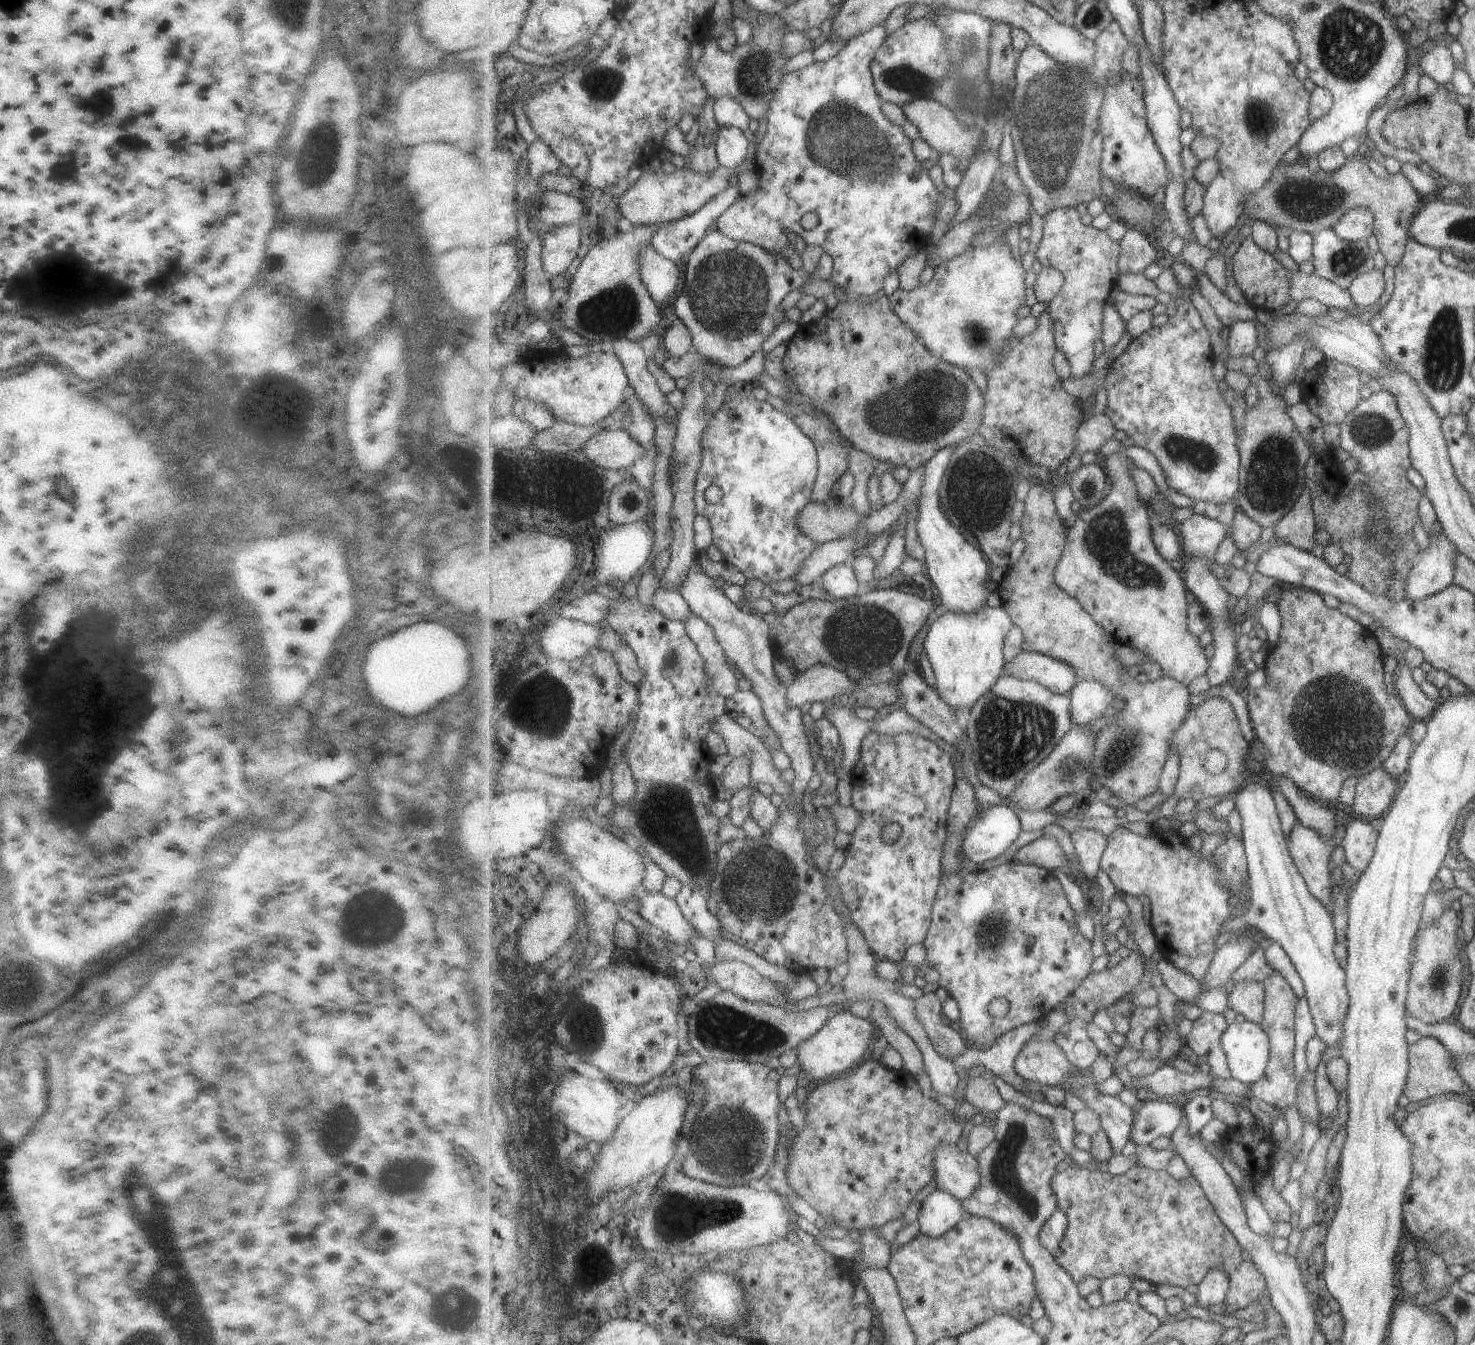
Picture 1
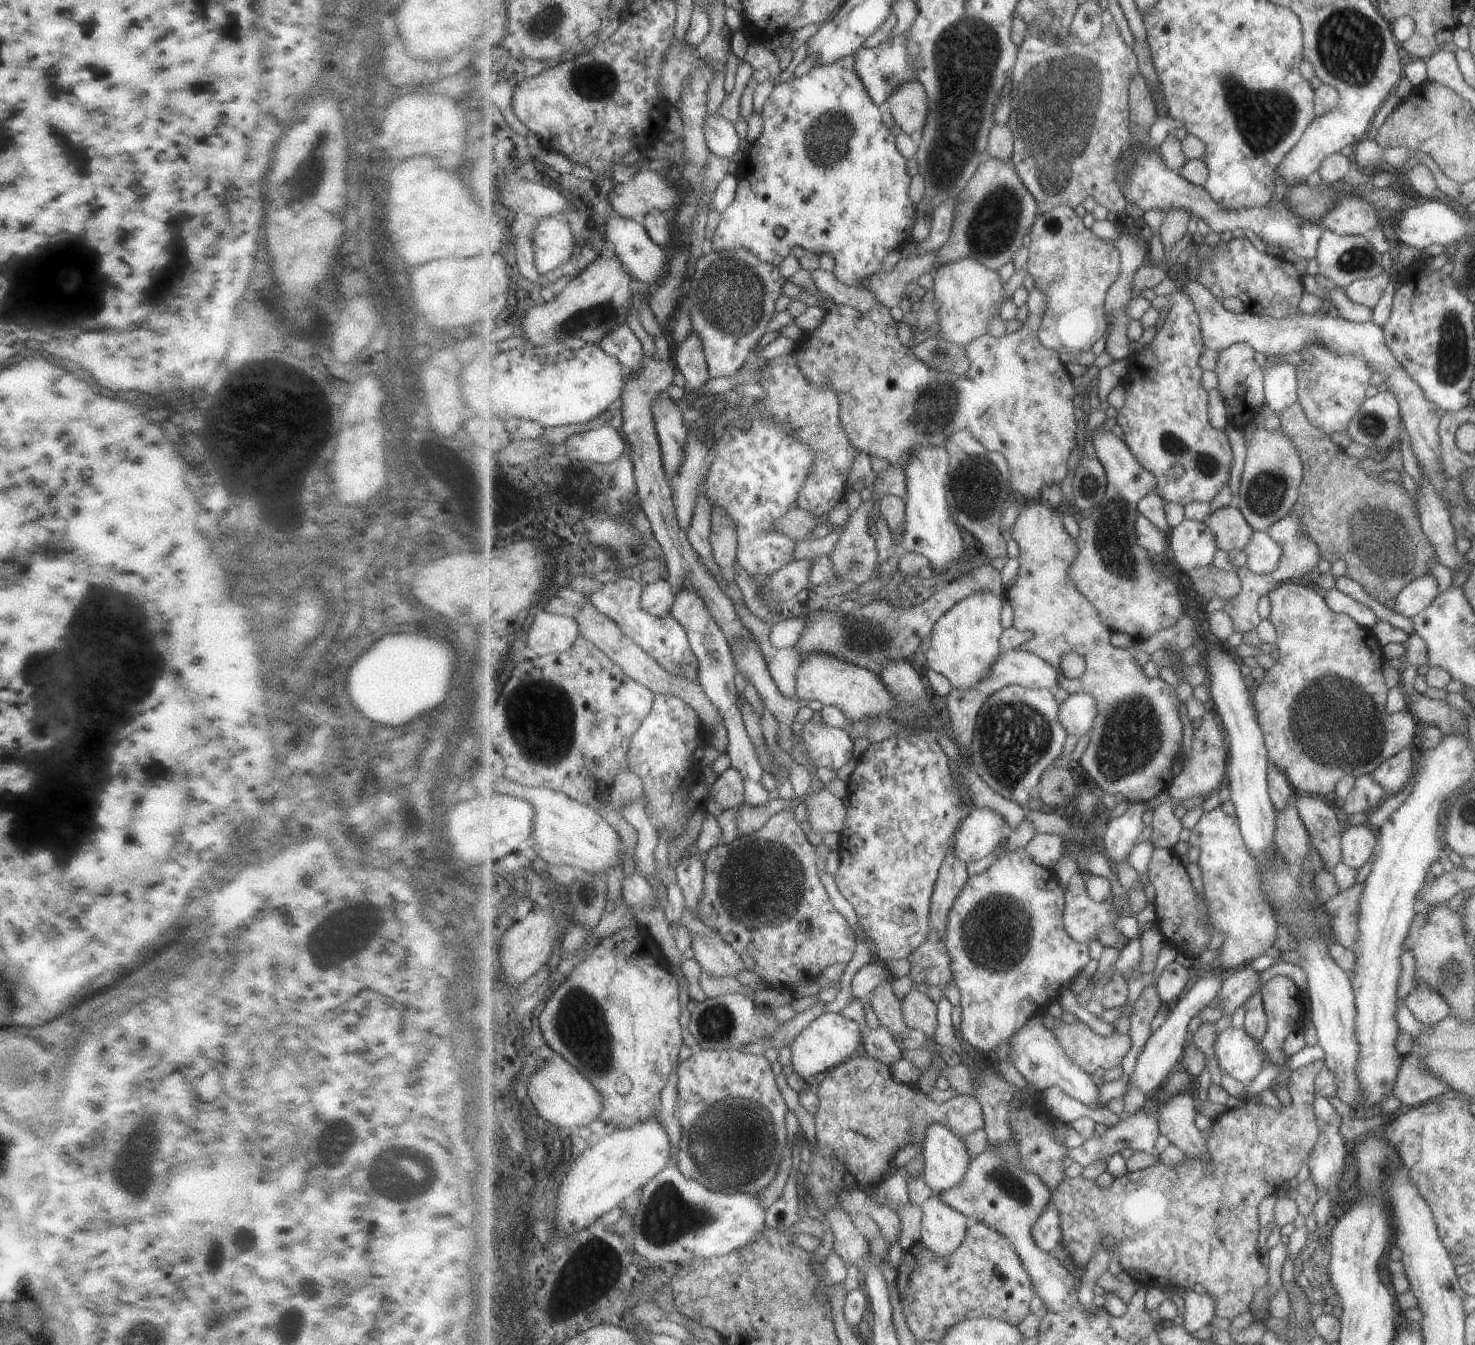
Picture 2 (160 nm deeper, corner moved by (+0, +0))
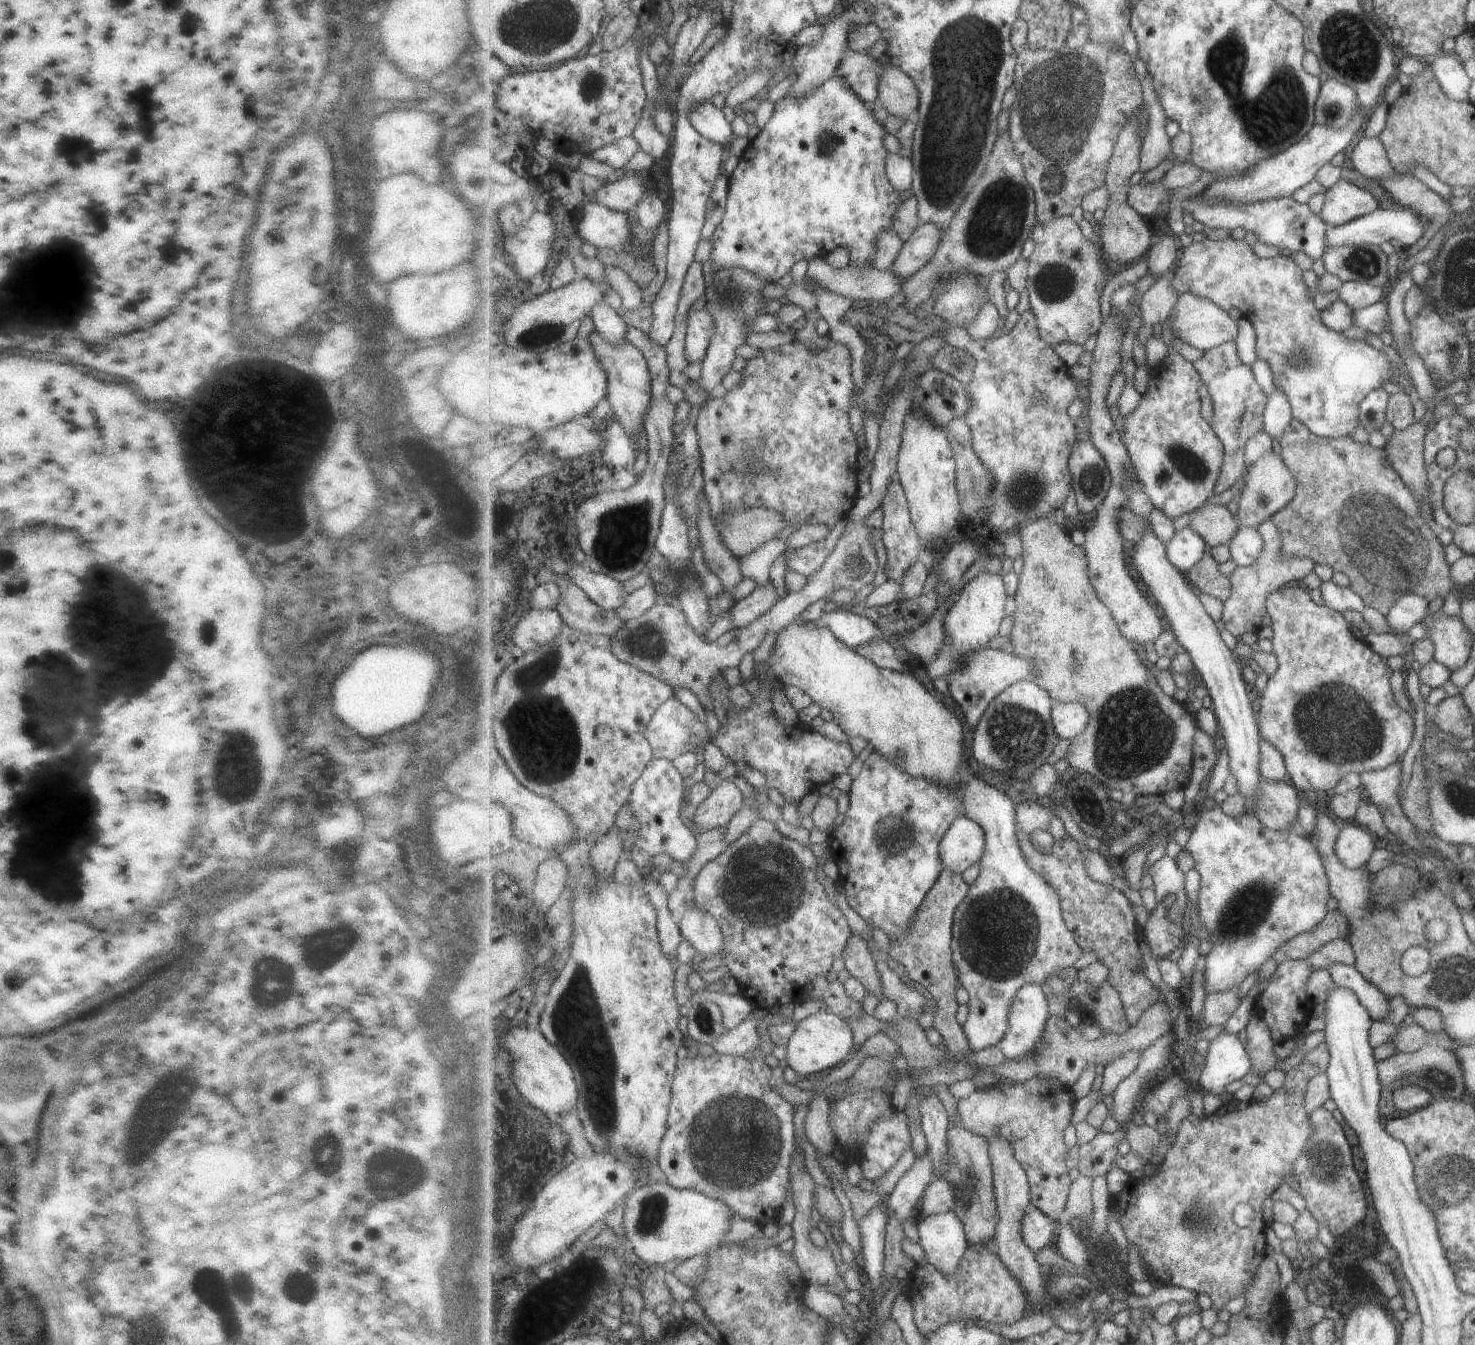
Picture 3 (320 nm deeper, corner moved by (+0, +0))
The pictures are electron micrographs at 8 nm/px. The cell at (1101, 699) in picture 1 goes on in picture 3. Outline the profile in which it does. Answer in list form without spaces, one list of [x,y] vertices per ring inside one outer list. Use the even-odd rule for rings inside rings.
[[[1070,701],[1052,709],[1053,726],[1060,739],[1076,739],[1089,726],[1089,710],[1083,702]]]

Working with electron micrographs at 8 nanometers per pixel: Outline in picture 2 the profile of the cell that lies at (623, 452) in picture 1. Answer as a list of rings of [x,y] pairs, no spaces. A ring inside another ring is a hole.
[[[609,424],[600,429],[575,433],[561,446],[573,460],[608,463],[623,454],[627,442],[619,427],[616,424]]]

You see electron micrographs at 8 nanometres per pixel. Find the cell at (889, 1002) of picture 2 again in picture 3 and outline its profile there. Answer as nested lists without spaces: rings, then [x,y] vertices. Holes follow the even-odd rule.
[[[853,935],[841,960],[850,975],[859,978],[869,993],[879,1001],[887,1000],[881,992],[881,978],[876,962],[871,956],[869,945],[863,938]]]

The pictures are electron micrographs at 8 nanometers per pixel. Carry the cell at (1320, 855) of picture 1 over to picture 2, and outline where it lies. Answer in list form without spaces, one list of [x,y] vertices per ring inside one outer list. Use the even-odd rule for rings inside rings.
[[[1294,799],[1286,809],[1277,811],[1275,842],[1284,860],[1297,870],[1309,852],[1311,840],[1309,831],[1293,802]]]

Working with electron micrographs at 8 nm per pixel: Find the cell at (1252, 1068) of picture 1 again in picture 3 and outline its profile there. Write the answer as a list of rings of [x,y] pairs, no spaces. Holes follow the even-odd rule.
[[[1222,1032],[1210,1042],[1197,1085],[1204,1093],[1224,1094],[1227,1084],[1251,1075],[1252,1070],[1252,1058],[1238,1034]]]

